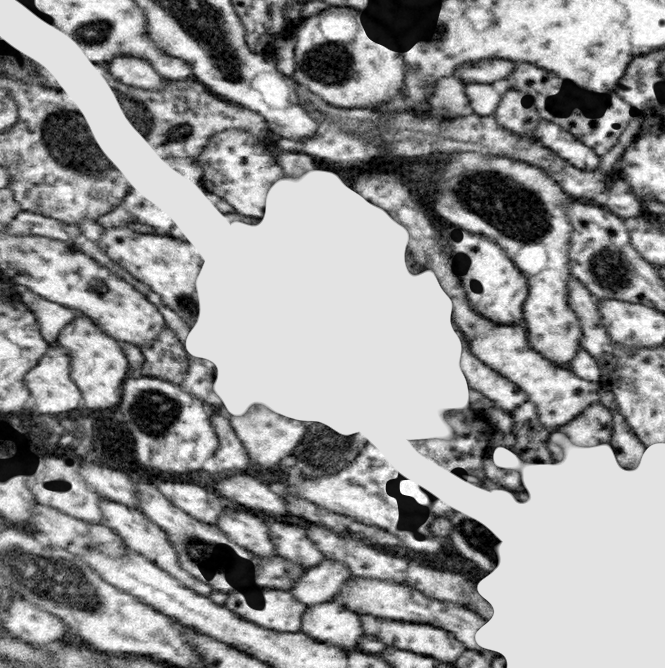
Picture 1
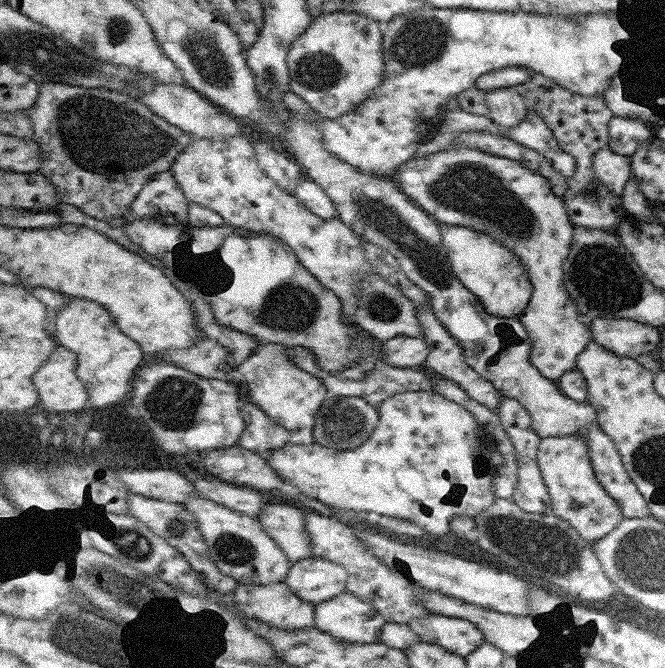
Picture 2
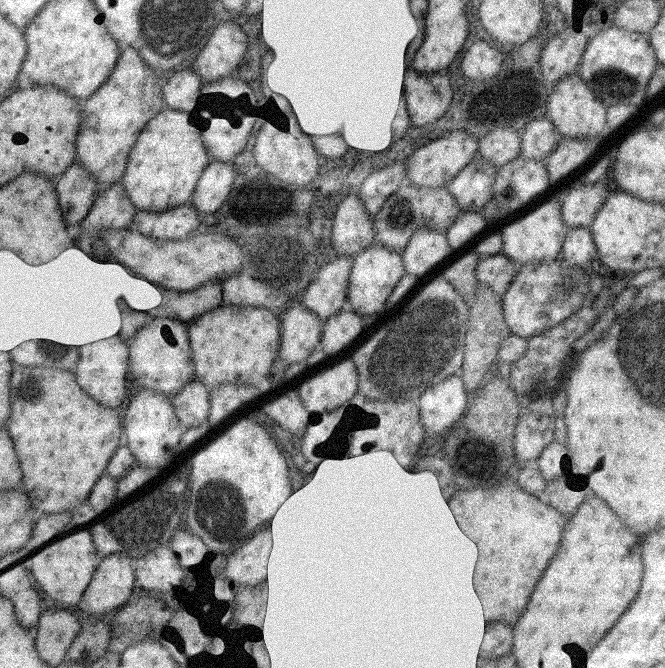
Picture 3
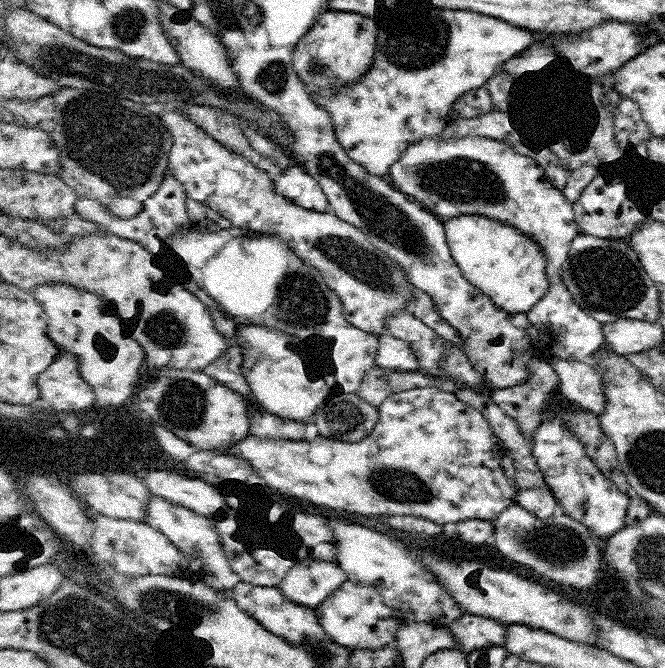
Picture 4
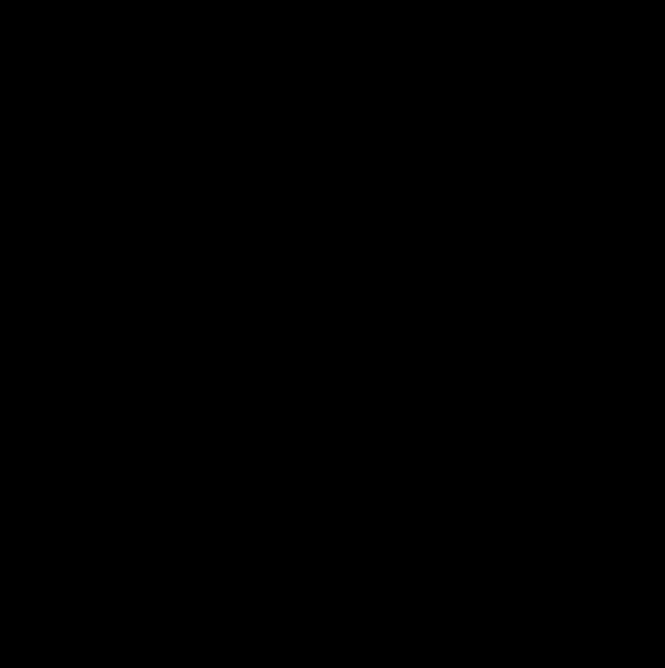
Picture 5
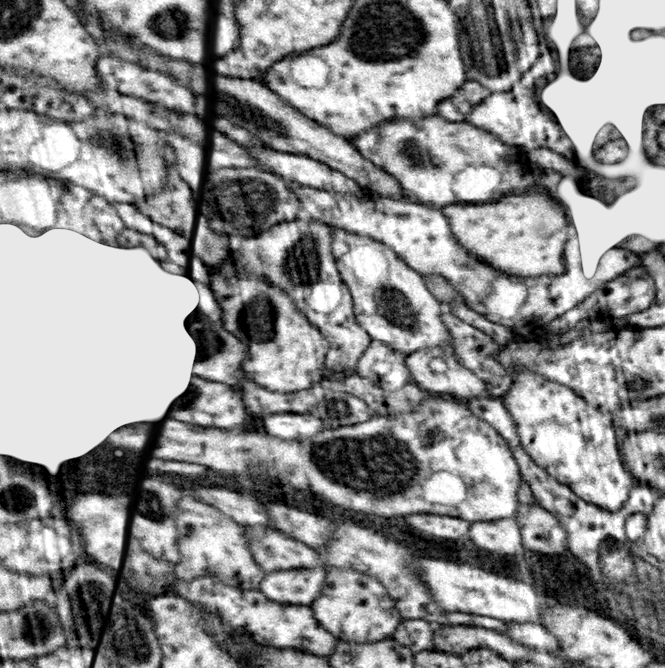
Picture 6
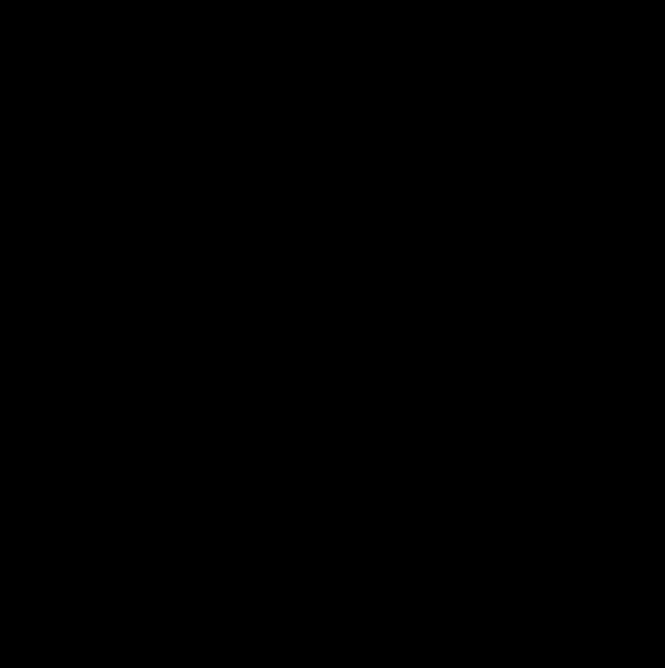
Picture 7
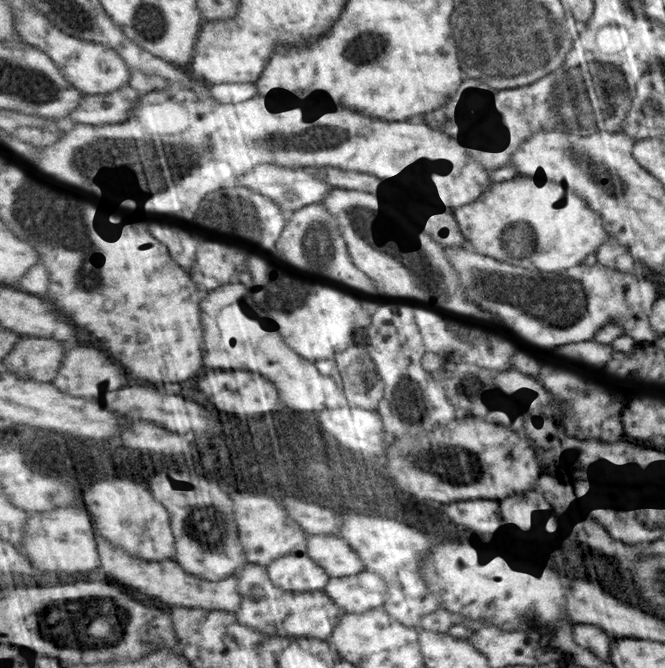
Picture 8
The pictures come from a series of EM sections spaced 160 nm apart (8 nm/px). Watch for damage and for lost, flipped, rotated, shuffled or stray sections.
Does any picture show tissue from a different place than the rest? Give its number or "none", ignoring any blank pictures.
3

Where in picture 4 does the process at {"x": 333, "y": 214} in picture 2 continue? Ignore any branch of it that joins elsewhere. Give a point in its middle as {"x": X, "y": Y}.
{"x": 307, "y": 192}

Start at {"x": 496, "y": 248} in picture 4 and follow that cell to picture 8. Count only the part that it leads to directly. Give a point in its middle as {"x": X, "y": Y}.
{"x": 539, "y": 225}

